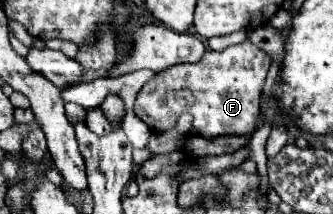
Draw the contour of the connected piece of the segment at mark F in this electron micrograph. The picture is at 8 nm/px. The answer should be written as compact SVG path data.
M248 39L244 43L232 45L224 51L206 51L204 57L198 63L192 65L176 65L168 67L160 73L156 73L138 93L136 103L134 103L134 113L154 131L168 131L176 125L176 119L180 111L190 111L194 115L194 131L200 131L202 127L202 137L214 139L222 133L236 133L236 135L246 135L254 129L256 119L258 119L258 103L260 103L260 93L266 81L266 73L270 67L270 57L258 49L254 43Z

